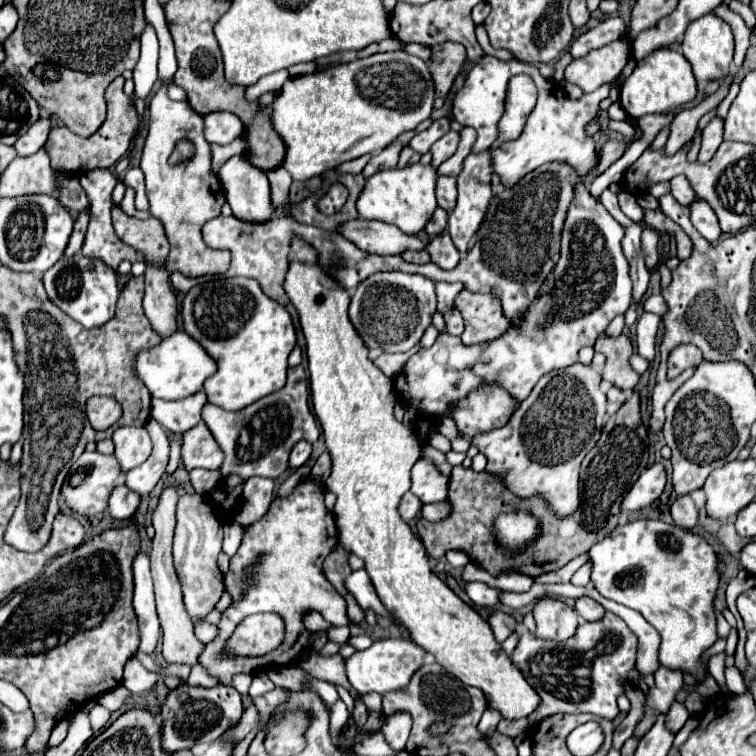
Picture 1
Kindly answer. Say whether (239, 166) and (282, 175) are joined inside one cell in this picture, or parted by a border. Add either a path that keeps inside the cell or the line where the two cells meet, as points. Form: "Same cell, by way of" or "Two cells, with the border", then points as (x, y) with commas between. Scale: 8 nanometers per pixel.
Two cells, with the border (266, 171), (266, 176), (269, 182), (271, 203), (273, 204), (273, 207), (275, 209)

